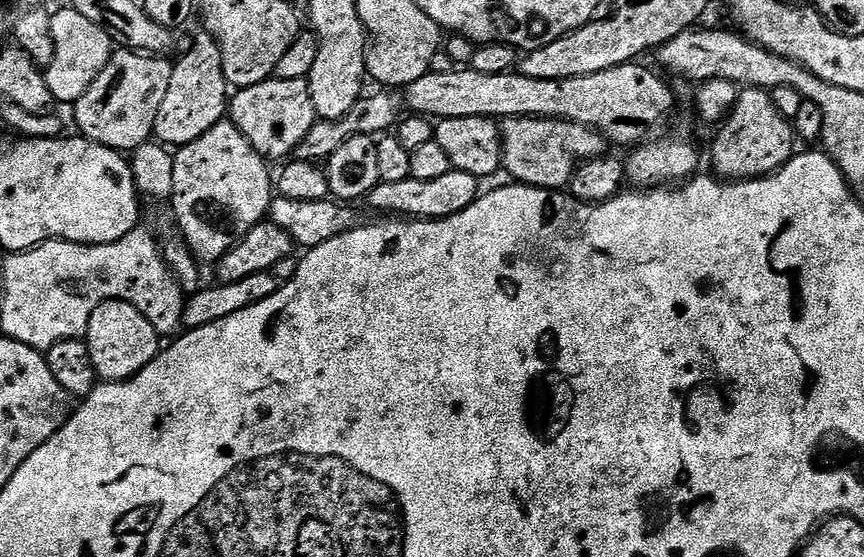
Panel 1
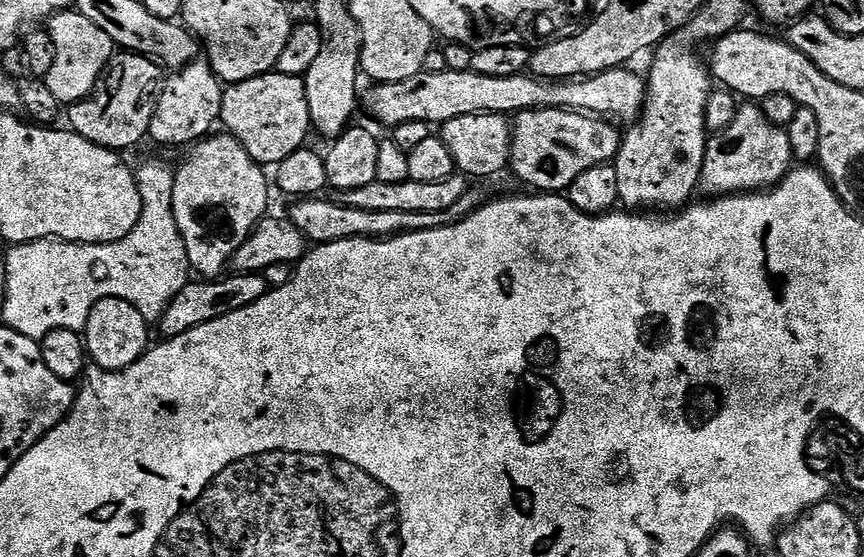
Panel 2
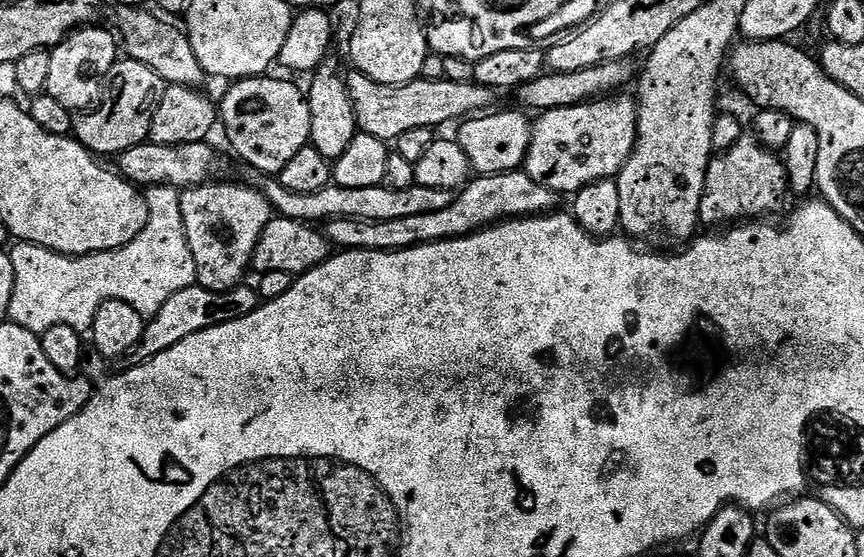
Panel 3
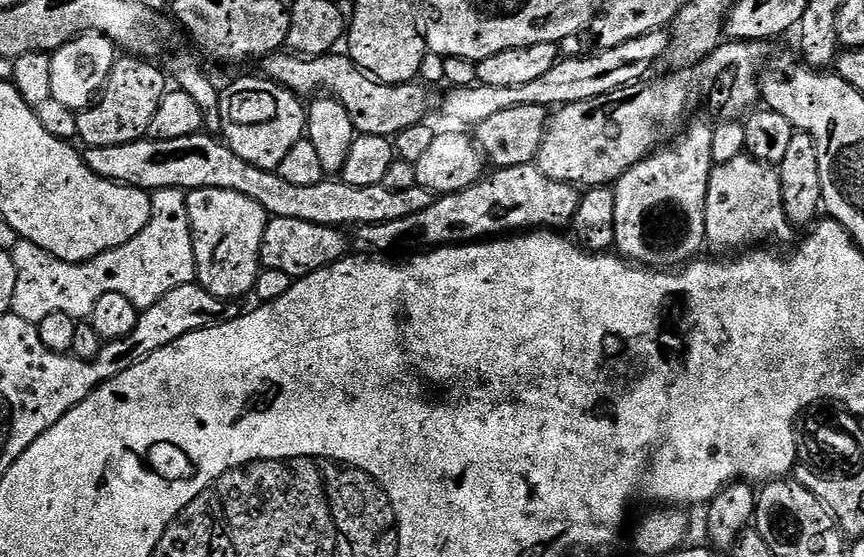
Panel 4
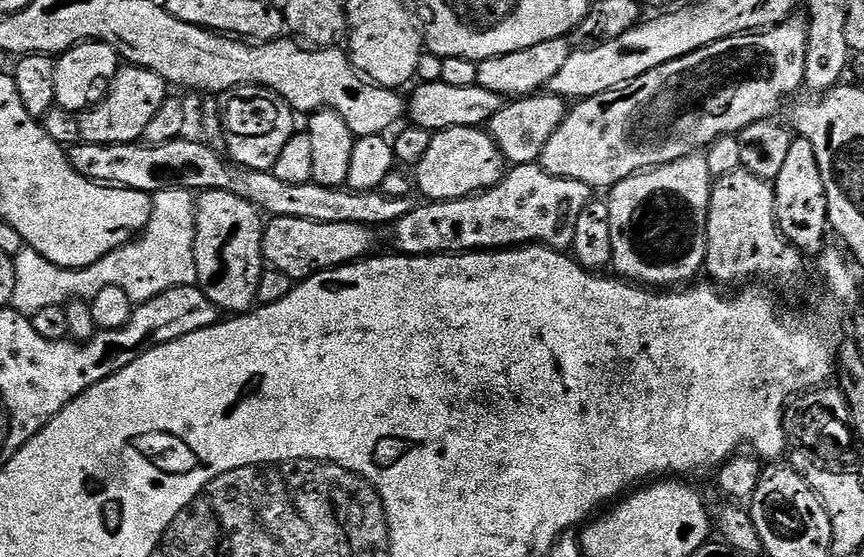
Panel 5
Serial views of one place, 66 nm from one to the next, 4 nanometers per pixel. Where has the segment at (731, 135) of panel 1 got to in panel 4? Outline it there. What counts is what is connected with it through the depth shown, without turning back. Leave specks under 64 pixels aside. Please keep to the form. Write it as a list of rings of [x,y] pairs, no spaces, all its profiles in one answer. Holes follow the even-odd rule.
[[[741,154],[730,158],[730,162],[722,162],[713,167],[710,182],[706,190],[706,234],[707,247],[713,248],[716,254],[736,254],[741,250],[760,246],[763,240],[771,236],[788,236],[794,232],[793,225],[788,222],[788,215],[782,202],[782,184],[780,173],[773,165],[758,162],[754,157]]]

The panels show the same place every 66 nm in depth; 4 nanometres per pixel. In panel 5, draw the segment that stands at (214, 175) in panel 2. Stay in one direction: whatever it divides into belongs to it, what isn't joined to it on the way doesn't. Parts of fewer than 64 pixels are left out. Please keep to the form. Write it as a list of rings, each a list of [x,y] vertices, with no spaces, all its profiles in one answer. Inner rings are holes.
[[[209,188],[196,196],[196,284],[204,291],[206,298],[220,308],[221,313],[251,312],[257,303],[259,280],[266,269],[262,250],[264,226],[260,209],[248,200],[238,198],[238,194]]]

